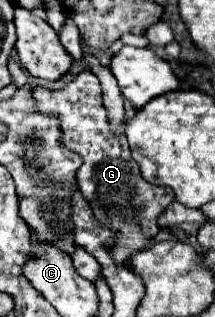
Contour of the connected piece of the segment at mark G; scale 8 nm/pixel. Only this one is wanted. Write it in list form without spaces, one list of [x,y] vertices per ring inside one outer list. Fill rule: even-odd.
[[[83,71],[65,89],[33,89],[33,99],[43,115],[57,115],[61,119],[63,145],[83,157],[83,165],[77,171],[79,189],[101,225],[109,225],[109,229],[117,233],[111,255],[117,261],[125,261],[133,251],[141,251],[151,245],[153,237],[159,233],[157,217],[165,205],[173,203],[173,193],[169,193],[169,189],[149,185],[141,177],[137,165],[133,165],[125,131],[113,131],[109,127],[107,111],[101,101],[99,79],[93,73]]]

